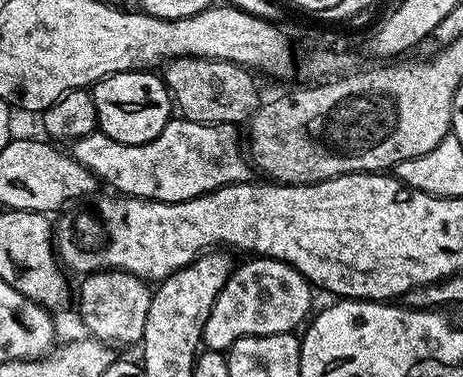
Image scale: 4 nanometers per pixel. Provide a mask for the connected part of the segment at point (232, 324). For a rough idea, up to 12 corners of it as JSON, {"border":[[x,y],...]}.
{"border":[[271,257],[235,266],[203,332],[209,349],[299,330],[313,286]]}

